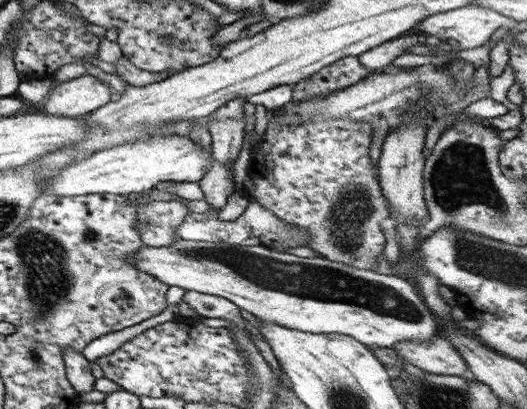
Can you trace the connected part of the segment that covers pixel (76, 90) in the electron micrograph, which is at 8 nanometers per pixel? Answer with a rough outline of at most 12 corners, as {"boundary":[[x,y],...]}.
{"boundary":[[85,74],[57,83],[42,112],[81,117],[109,102],[107,85]]}

